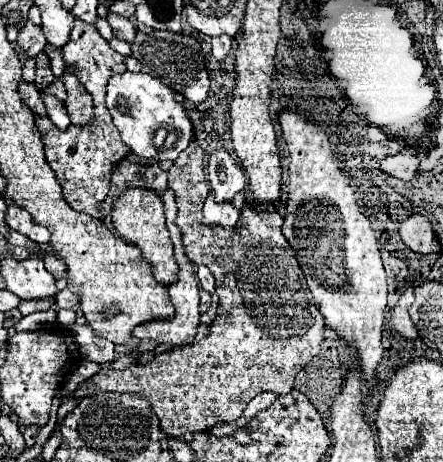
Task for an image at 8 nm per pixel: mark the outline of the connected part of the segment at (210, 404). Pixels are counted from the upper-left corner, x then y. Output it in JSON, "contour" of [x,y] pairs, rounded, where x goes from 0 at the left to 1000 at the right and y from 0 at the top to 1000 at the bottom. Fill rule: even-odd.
{"contour":[[[436,297],[431,314],[391,357],[395,370],[381,370],[381,405],[395,418],[400,439],[400,491],[409,500],[418,552],[436,569],[458,569],[485,600],[494,665],[490,682],[472,708],[472,725],[436,747],[395,751],[391,760],[372,760],[350,768],[336,786],[309,786],[278,803],[260,799],[228,799],[219,812],[187,825],[174,846],[165,851],[174,864],[205,859],[223,846],[264,846],[264,851],[296,851],[318,855],[336,868],[341,885],[363,911],[363,929],[391,946],[413,946],[418,937],[472,933],[490,916],[530,911],[544,903],[553,877],[585,855],[589,846],[612,846],[621,855],[648,855],[661,838],[666,812],[711,773],[725,755],[729,738],[729,686],[716,673],[702,630],[693,626],[684,587],[666,561],[666,543],[648,526],[634,504],[639,474],[625,457],[589,452],[576,457],[567,444],[544,452],[544,496],[526,504],[526,496],[503,491],[472,491],[472,530],[458,530],[458,478],[454,478],[454,448],[458,448],[458,323],[449,305]]]}

